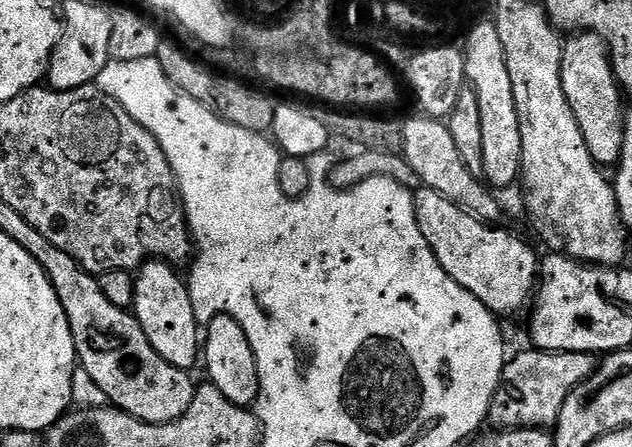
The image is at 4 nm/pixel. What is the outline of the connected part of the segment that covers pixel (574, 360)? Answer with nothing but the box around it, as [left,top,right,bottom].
[488,348,598,430]

